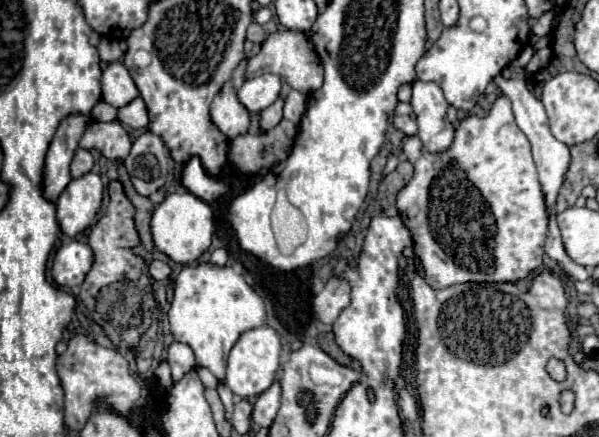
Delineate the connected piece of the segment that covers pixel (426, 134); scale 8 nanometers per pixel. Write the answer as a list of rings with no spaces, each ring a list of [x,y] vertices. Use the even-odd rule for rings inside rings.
[[[416,80],[412,84],[412,100],[410,106],[414,110],[418,122],[418,138],[422,140],[428,152],[446,150],[454,138],[454,126],[446,118],[448,102],[438,84]]]

